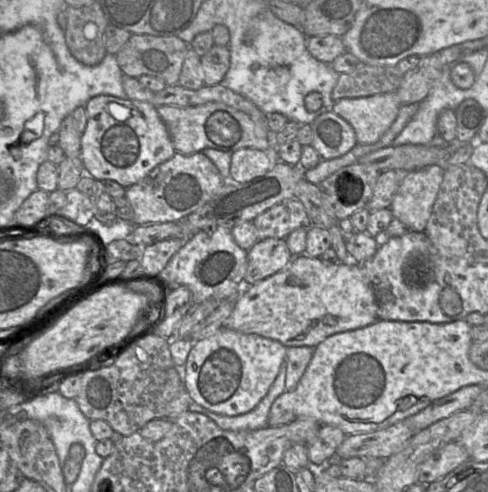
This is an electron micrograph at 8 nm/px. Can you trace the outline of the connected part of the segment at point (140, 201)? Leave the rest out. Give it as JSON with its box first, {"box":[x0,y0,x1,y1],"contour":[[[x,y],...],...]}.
{"box":[125,152,224,225],"contour":[[[176,152],[172,158],[155,167],[141,181],[126,188],[125,197],[133,209],[133,225],[178,222],[207,203],[224,185],[217,167],[202,152],[184,155]]]}

